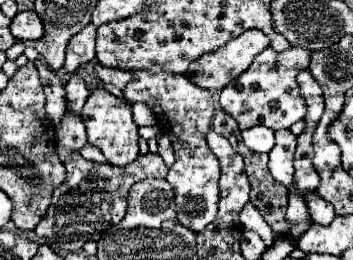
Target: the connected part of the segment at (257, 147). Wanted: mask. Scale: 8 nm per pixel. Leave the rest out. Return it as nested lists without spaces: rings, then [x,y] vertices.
[[[252,126],[250,130],[242,130],[242,138],[254,152],[270,152],[274,148],[274,130],[268,126]]]

